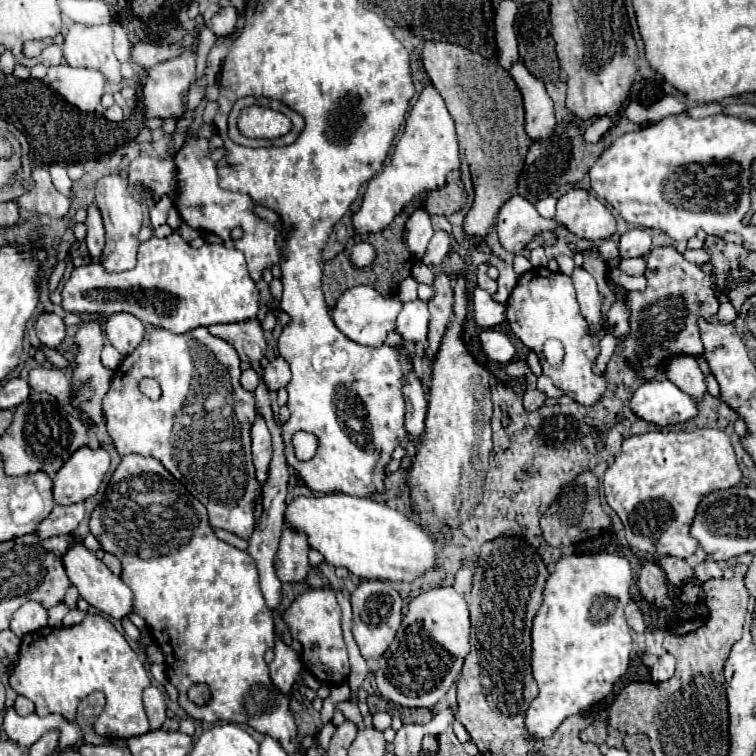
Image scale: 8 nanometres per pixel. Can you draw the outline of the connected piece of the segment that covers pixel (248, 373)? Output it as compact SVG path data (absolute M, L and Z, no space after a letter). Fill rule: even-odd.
M244 370L242 372L242 378L240 378L240 384L242 384L242 388L246 388L248 392L254 392L256 390L256 386L258 386L258 374L254 372L254 370Z

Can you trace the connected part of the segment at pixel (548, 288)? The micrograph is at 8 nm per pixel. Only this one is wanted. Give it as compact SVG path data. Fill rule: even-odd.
M532 268L530 272L522 274L508 298L506 318L510 322L512 332L522 340L522 344L538 354L544 374L548 378L552 378L552 382L558 388L562 388L568 396L572 396L576 402L580 402L584 406L598 402L598 398L606 390L604 376L592 374L592 364L600 352L598 338L594 336L590 326L586 326L586 320L582 318L582 314L578 310L574 286L566 274L550 272L548 268ZM550 338L560 340L566 350L560 366L550 366L544 358L542 346Z

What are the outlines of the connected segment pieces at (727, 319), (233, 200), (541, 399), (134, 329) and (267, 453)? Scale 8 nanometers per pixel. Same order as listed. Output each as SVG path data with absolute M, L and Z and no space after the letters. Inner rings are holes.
M720 294L720 312L718 312L716 318L718 318L720 324L732 324L732 322L738 318L734 306L730 304L728 296L724 296L724 294Z
M200 128L190 132L190 140L186 140L186 144L176 152L176 158L174 158L176 160L176 184L178 184L178 196L174 196L174 206L184 224L188 224L200 232L216 234L222 238L224 246L244 252L250 278L254 282L258 282L262 278L264 270L270 270L274 264L280 264L282 232L274 224L270 224L264 218L260 218L258 214L254 214L256 202L250 200L250 196L220 188L218 162L212 160L212 156L210 156L208 138L200 138L198 132L200 132ZM236 226L242 228L242 232L244 232L244 236L238 242L230 240L230 230Z
M526 370L526 372L524 372L524 376L528 378L528 384L532 384L532 390L524 394L524 408L526 408L526 410L542 408L542 406L544 406L544 402L546 402L546 394L544 394L544 392L540 392L540 390L536 388L536 376L534 376L530 370Z
M126 312L110 314L106 320L106 338L118 352L122 352L122 356L128 356L142 342L144 324Z
M258 414L258 416L256 416L256 422L252 424L252 460L254 460L256 476L258 476L258 482L260 482L260 484L266 480L270 458L272 458L270 432L268 432L268 428L266 428L264 418Z

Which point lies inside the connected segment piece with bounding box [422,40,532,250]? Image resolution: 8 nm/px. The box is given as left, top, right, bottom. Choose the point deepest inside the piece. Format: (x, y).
(486, 105)

